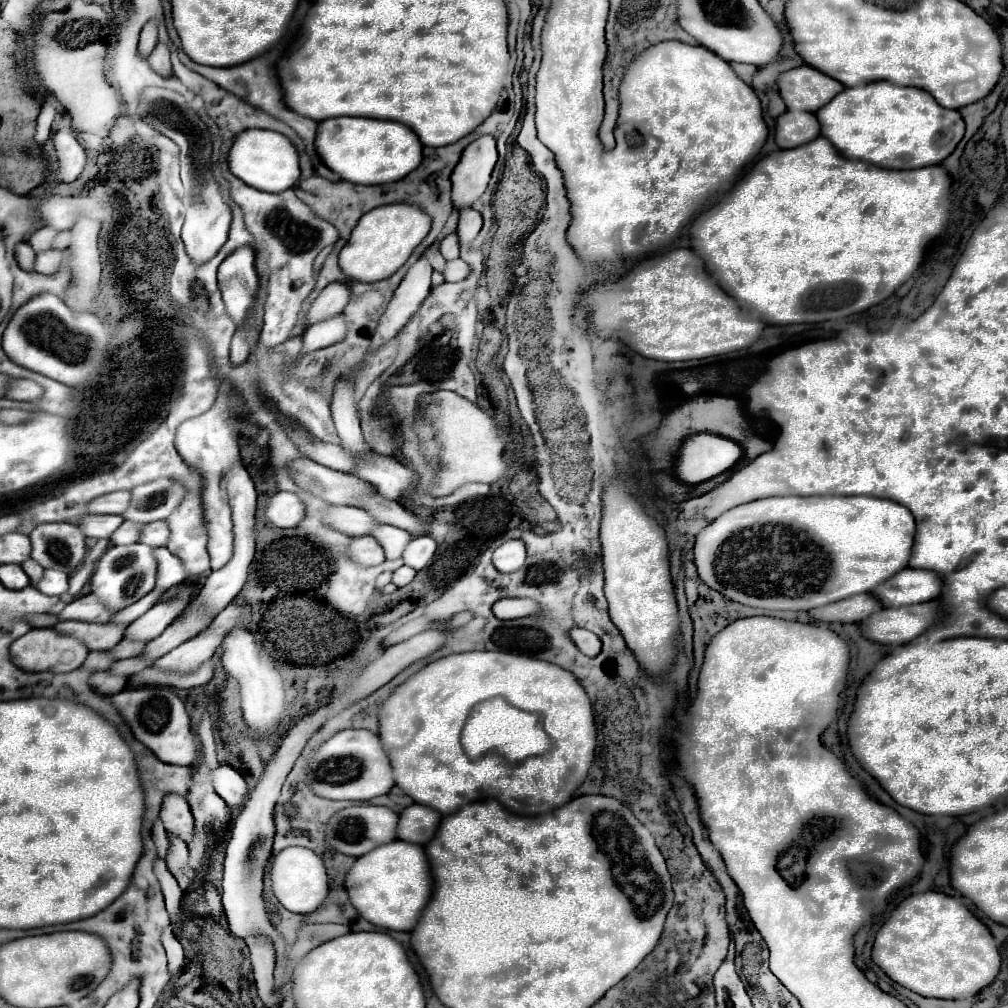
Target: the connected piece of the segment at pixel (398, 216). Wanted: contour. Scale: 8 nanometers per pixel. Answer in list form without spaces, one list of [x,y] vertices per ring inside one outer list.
[[[406,203],[382,205],[368,211],[366,215],[360,217],[348,243],[338,253],[340,271],[348,279],[362,281],[362,283],[376,283],[380,279],[390,277],[406,263],[414,247],[428,235],[430,223],[432,219],[424,211]]]

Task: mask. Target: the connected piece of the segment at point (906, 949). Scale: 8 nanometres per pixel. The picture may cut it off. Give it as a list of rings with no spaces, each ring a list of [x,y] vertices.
[[[936,891],[912,893],[896,905],[874,937],[872,961],[898,985],[922,997],[940,999],[974,999],[974,995],[988,987],[1000,971],[1000,953],[990,931],[968,911],[960,899]]]

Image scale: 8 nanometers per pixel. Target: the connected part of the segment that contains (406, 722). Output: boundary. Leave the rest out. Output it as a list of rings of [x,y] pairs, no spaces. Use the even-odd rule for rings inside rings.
[[[504,651],[454,653],[428,663],[426,667],[410,675],[402,685],[398,685],[394,693],[384,701],[384,705],[378,711],[378,723],[380,723],[378,735],[382,737],[382,747],[390,757],[394,783],[408,797],[412,797],[414,803],[432,807],[442,815],[450,815],[466,803],[480,801],[480,797],[482,799],[492,797],[516,815],[540,815],[552,811],[568,803],[574,791],[584,783],[596,747],[592,707],[578,679],[570,671],[552,665],[548,661],[540,661],[528,655],[504,653]],[[492,697],[504,697],[506,701],[510,701],[510,705],[518,709],[542,713],[544,729],[552,739],[550,753],[544,753],[542,757],[528,757],[526,761],[522,761],[522,765],[514,765],[514,767],[506,765],[506,761],[502,761],[498,753],[486,753],[486,757],[478,757],[478,761],[470,761],[470,757],[466,757],[460,743],[462,725],[466,723],[466,717],[470,715],[470,709],[476,703],[482,703]]]

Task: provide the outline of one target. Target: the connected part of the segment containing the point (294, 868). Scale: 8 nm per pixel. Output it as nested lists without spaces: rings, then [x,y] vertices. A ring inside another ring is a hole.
[[[286,847],[278,855],[274,855],[270,881],[276,899],[284,905],[284,909],[292,913],[302,913],[302,915],[312,913],[322,905],[322,901],[328,895],[328,875],[324,861],[306,847]]]

